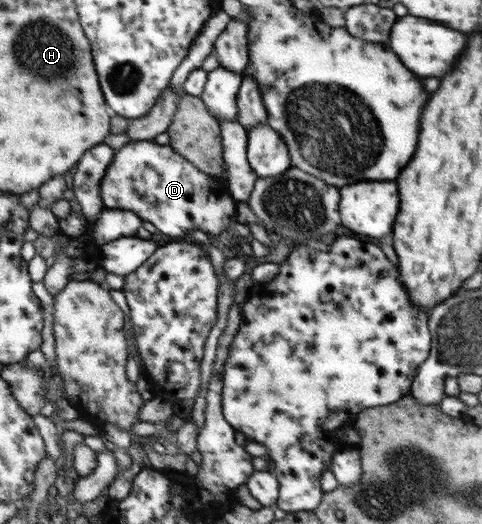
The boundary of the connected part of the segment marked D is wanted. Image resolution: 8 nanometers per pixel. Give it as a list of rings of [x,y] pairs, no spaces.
[[[129,140],[114,152],[101,178],[99,195],[105,208],[131,211],[163,235],[183,238],[193,230],[224,234],[235,217],[237,202],[218,177],[196,168],[167,144],[155,145],[152,140]]]

